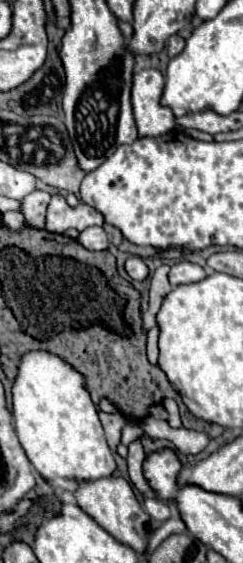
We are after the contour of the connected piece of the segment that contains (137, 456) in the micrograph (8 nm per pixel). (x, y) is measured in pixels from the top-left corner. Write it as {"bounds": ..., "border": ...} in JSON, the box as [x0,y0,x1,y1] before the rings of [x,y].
{"bounds":[127,441,155,497],"border":[[[135,441],[129,445],[129,455],[127,455],[127,463],[129,463],[129,477],[131,483],[147,497],[155,497],[153,491],[149,489],[149,485],[145,483],[143,477],[143,461],[145,461],[145,453],[143,453],[143,445],[141,441]]]}

